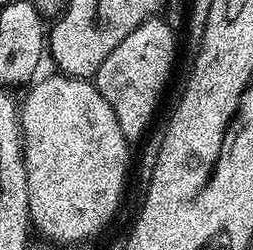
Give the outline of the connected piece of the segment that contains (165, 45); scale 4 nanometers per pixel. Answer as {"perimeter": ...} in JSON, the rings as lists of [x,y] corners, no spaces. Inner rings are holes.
{"perimeter":[[[156,16],[140,23],[140,27],[129,33],[124,43],[120,43],[120,47],[116,47],[116,51],[112,51],[104,63],[100,63],[98,72],[92,78],[100,95],[108,99],[108,107],[112,107],[116,123],[120,123],[120,131],[124,131],[130,143],[135,143],[145,135],[158,109],[158,100],[166,89],[166,80],[174,69],[174,52],[178,45],[174,42],[169,23],[162,20],[161,16]]]}

